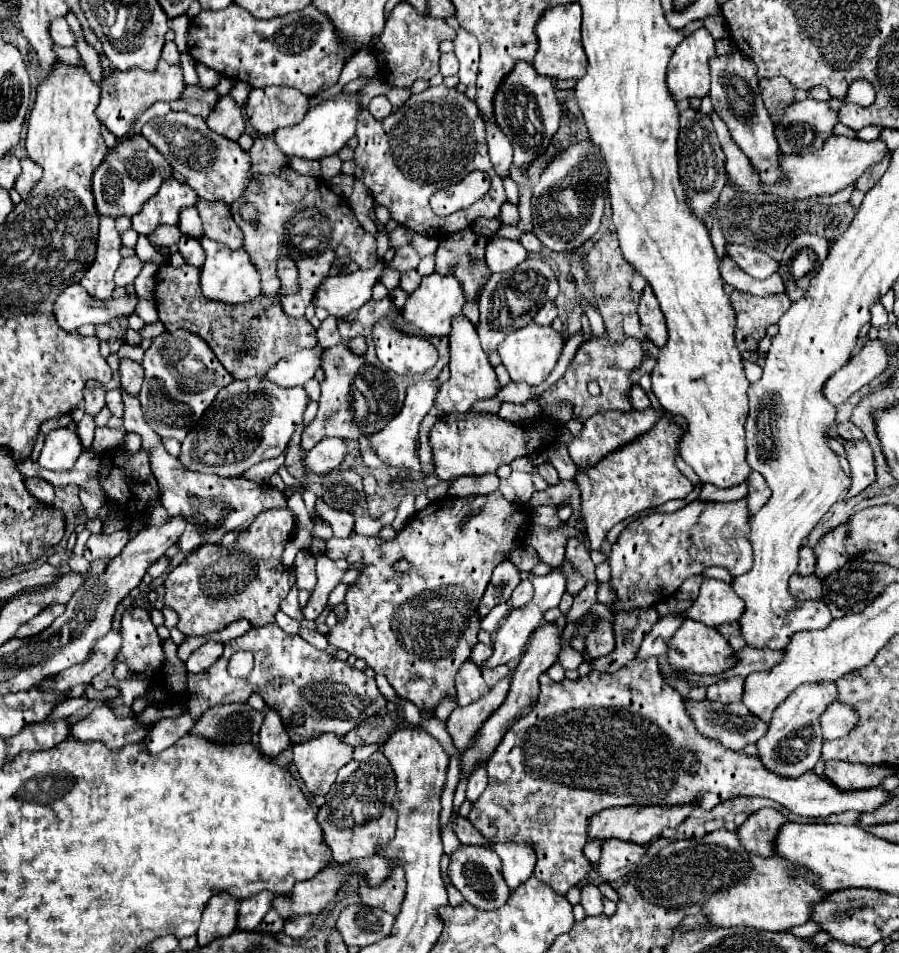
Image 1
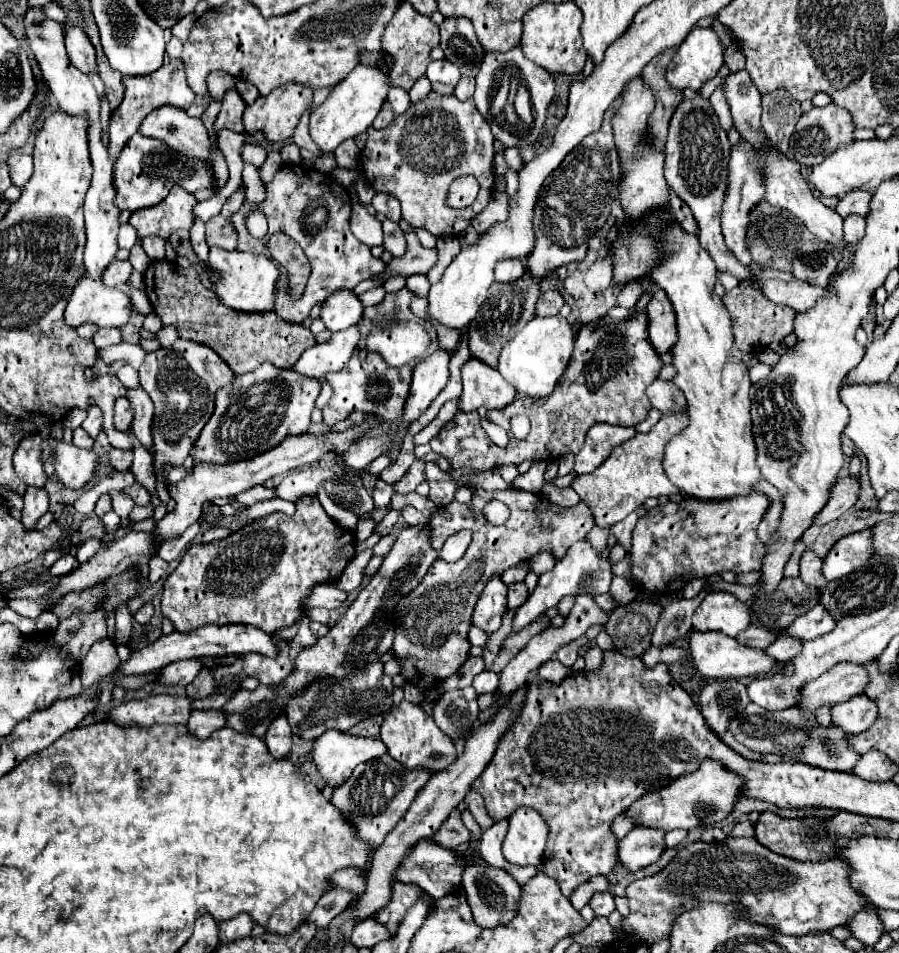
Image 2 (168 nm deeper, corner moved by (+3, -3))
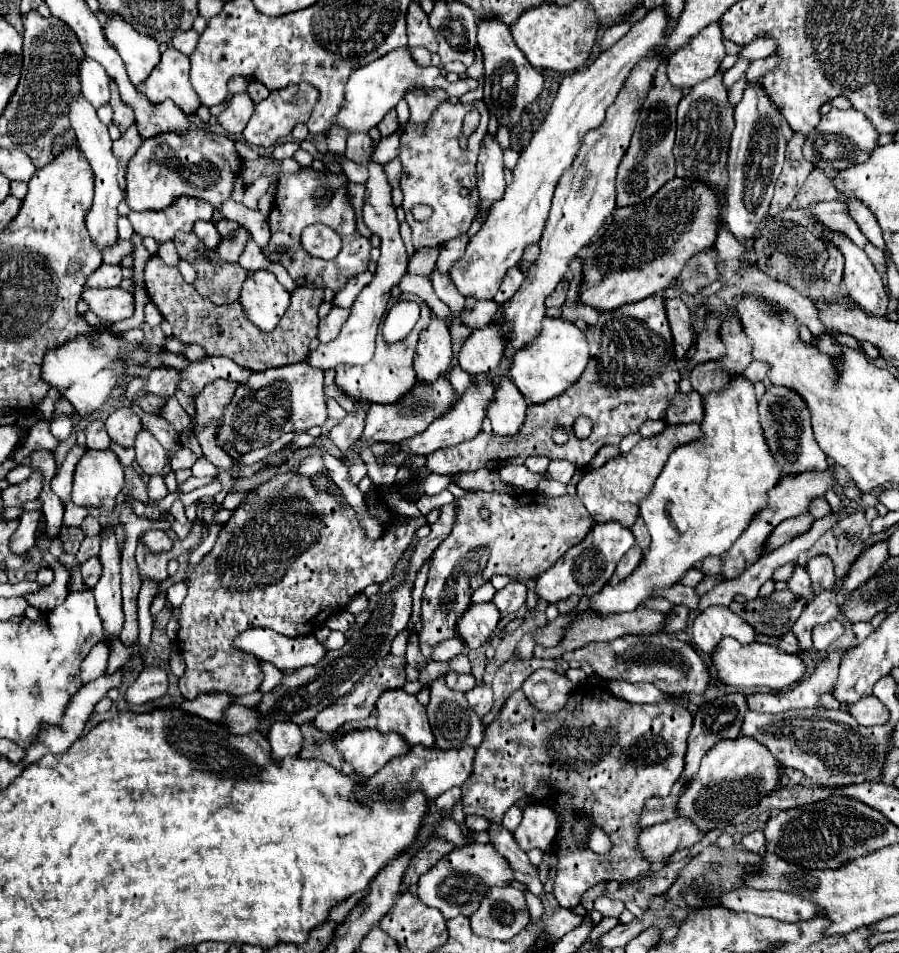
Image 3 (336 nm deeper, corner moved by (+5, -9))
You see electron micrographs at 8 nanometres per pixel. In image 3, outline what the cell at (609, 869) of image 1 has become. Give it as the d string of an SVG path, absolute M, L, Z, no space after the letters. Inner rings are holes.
M677 817L647 827L639 835L639 849L653 865L657 865L663 859L667 859L671 853L699 843L701 841L699 833L701 831L697 829L697 825L693 825L693 821L687 821L685 817Z

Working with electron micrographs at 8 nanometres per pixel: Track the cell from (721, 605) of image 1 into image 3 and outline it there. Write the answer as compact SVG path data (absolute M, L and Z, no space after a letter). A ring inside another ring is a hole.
M713 605L705 609L705 613L699 613L693 623L693 641L695 645L711 655L715 651L715 645L719 645L725 637L733 637L739 643L753 643L757 633L755 629L729 611L729 607Z

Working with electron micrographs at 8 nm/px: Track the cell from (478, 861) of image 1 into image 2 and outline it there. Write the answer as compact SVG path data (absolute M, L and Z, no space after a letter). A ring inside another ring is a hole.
M469 863L463 869L461 889L463 889L463 895L465 895L471 911L473 911L475 923L479 927L505 925L517 913L517 903L521 897L521 885L505 869L499 869L493 865L483 865L483 863Z

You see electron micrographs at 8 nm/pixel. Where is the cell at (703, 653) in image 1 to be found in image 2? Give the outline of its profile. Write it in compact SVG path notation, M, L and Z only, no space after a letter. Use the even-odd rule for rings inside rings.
M691 631L687 649L691 653L691 661L695 669L703 677L713 679L729 679L729 677L745 677L745 675L763 675L777 667L777 661L767 657L761 649L751 649L741 643L737 643L733 637L727 637L723 633L703 633L703 631Z

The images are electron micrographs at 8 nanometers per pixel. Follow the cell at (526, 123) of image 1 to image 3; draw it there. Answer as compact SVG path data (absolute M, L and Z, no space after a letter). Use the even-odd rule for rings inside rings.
M479 21L477 41L483 51L483 63L485 63L483 101L487 107L495 107L499 123L513 127L517 125L525 107L533 103L543 91L543 75L535 67L531 67L521 49L517 49L509 25L505 25L503 21Z

